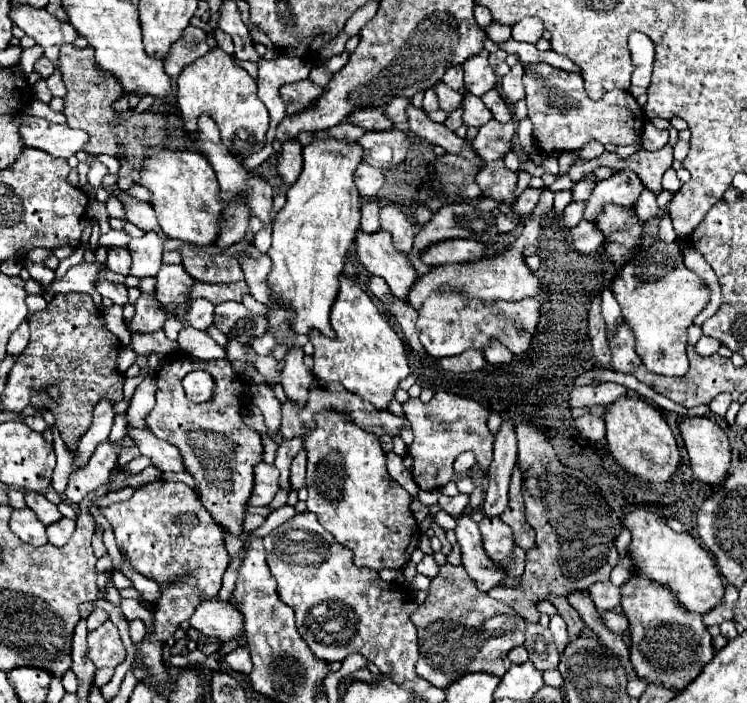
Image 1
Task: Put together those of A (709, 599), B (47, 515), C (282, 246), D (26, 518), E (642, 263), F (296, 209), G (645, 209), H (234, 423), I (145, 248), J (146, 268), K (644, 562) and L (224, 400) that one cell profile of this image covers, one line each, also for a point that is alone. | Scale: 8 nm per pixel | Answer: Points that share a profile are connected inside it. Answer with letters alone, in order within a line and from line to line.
A K
B
C F
D
E
G
H L
I J

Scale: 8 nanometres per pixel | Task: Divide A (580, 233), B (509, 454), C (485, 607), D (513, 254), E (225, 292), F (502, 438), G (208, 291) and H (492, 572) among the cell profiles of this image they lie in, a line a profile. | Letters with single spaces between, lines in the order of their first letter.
A
B F
C
D
E G
H

